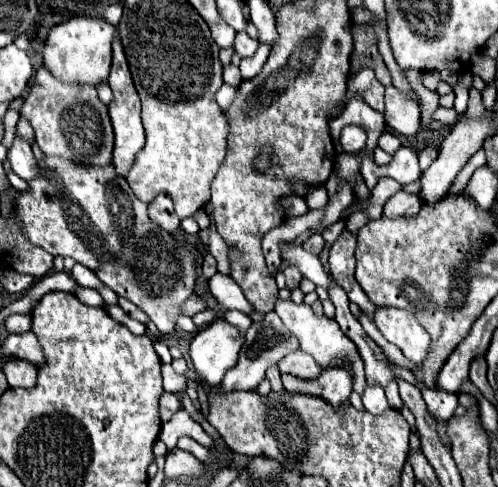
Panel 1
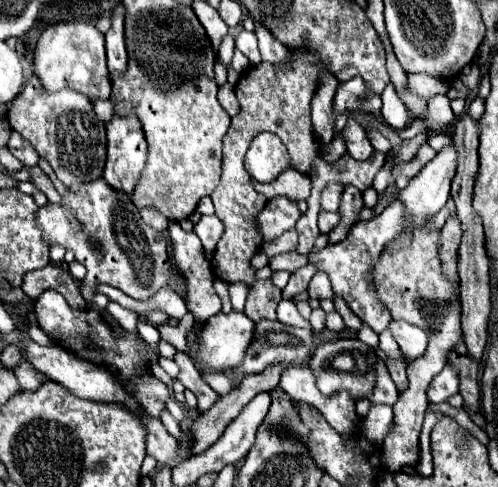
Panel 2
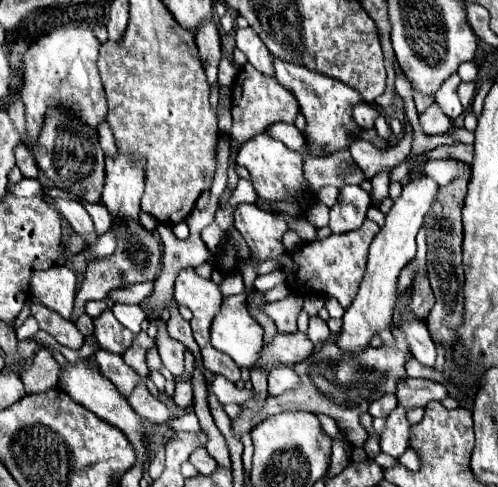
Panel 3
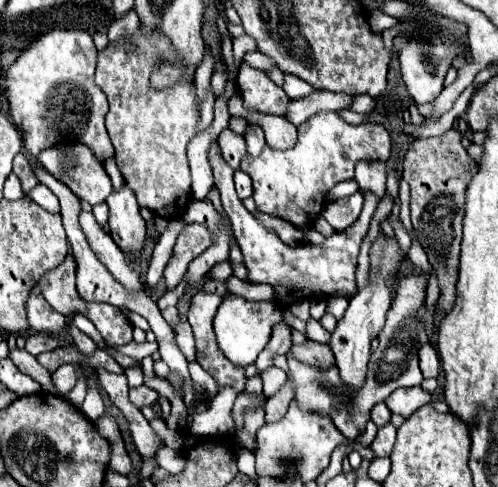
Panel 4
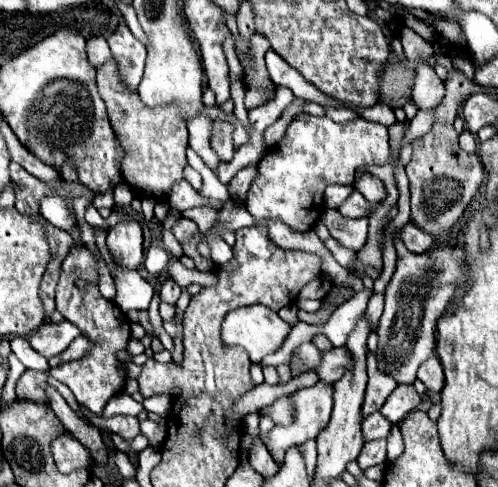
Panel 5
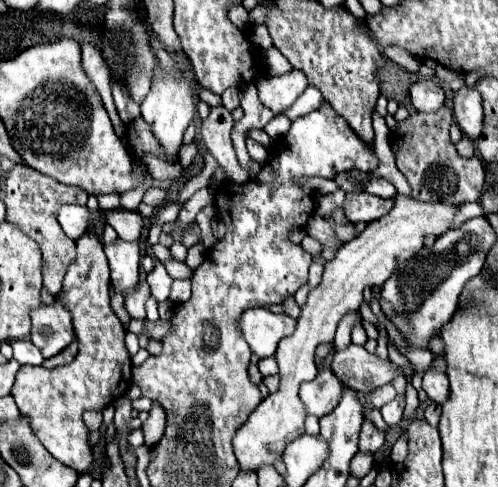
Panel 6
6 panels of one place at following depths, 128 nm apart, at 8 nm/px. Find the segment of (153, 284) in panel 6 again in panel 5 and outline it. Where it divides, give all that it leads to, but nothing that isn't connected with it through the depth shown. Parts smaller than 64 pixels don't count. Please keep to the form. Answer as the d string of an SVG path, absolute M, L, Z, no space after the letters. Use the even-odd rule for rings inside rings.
M156 294L156 296L152 298L152 302L150 302L150 308L148 308L148 312L150 312L150 323L156 335L158 334L158 330L163 327L163 320L158 311L160 302L160 296Z

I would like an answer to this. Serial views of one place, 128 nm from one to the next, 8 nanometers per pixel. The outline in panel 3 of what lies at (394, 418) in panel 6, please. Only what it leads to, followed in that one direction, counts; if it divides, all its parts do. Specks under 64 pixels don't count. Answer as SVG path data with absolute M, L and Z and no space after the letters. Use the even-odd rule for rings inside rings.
M406 377L400 380L398 388L396 388L396 400L398 406L406 408L406 410L414 410L414 408L424 408L428 402L432 400L444 400L448 396L444 386L434 384L432 380L422 380L422 378Z

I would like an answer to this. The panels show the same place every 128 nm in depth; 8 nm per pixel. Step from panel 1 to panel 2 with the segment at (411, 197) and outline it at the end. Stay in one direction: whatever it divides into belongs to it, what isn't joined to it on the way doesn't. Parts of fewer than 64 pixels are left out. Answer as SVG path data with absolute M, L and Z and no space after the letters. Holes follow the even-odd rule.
M394 200L394 204L390 204L380 216L354 225L343 242L328 244L323 250L313 250L308 256L308 264L328 274L334 294L342 298L348 304L348 308L378 334L390 324L392 316L388 308L380 302L376 288L372 286L372 266L378 262L384 244L392 240L392 236L402 232L404 228L402 224L404 224L404 206L398 200Z

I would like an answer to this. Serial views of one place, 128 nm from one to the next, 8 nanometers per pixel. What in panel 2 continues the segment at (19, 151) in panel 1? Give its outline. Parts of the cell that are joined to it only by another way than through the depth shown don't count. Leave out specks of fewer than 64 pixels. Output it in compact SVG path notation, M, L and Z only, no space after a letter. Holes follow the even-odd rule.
M28 168L32 172L32 182L46 194L46 198L54 204L62 204L62 196L56 192L54 184L50 182L50 178L40 170L40 168Z

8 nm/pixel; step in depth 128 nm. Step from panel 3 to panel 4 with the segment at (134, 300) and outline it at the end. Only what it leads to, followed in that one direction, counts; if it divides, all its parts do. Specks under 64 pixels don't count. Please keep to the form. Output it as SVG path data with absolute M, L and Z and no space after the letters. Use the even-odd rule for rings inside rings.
M182 220L170 222L168 228L166 228L166 232L160 236L158 244L154 246L154 252L152 252L152 258L150 258L150 264L148 264L148 272L146 272L146 284L150 288L154 288L158 284L158 280L162 278L164 266L168 264L168 260L172 256L172 248L174 248L176 236L180 234L182 228L184 228Z

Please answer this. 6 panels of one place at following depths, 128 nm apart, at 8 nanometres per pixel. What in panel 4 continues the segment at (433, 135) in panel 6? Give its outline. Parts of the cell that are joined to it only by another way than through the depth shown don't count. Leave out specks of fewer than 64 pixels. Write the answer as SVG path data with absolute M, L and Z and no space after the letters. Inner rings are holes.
M454 128L442 136L412 142L404 156L402 176L410 184L412 226L436 272L440 284L438 308L444 314L452 310L456 300L456 278L458 278L458 256L460 256L466 188L476 172L478 172L478 162L474 162L468 156L466 148L462 148L460 132Z

